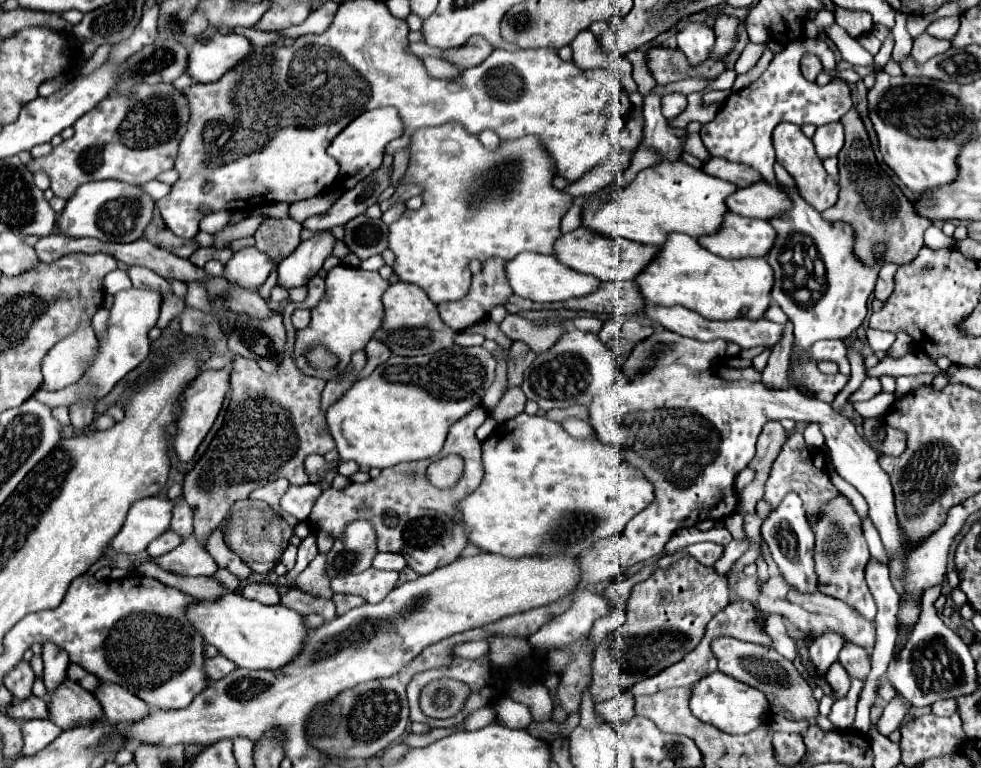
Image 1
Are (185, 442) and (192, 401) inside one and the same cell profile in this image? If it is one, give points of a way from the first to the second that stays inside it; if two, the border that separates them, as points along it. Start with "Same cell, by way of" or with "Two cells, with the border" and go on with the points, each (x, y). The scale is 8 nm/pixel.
Same cell, by way of (195, 422)

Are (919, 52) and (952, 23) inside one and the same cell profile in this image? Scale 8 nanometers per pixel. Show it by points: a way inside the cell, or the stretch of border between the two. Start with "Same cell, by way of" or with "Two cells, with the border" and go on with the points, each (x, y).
Two cells, with the border (926, 32), (928, 33), (928, 35), (931, 35), (932, 37), (941, 40), (947, 40), (949, 43)

